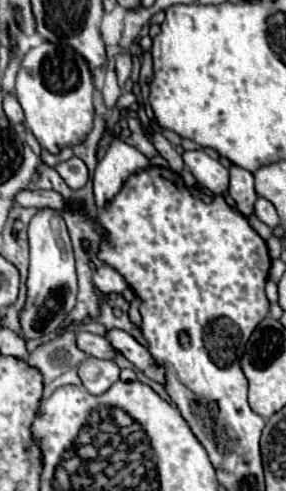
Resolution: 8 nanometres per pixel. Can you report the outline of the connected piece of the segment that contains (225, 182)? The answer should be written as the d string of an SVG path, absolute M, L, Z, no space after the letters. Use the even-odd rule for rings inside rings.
M205 150L183 152L183 162L191 170L197 182L201 182L213 194L223 194L229 188L229 170Z

